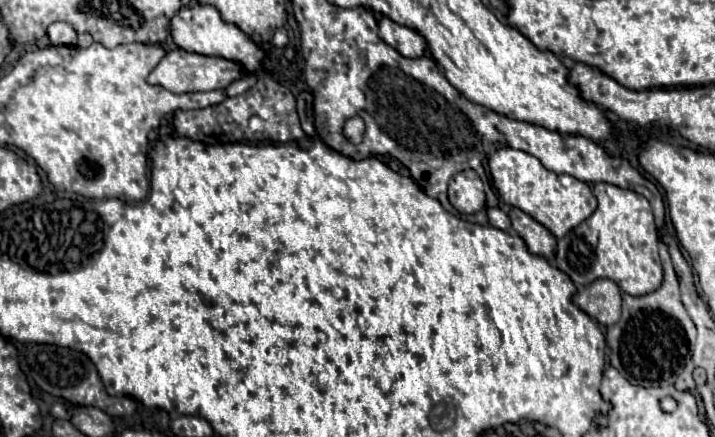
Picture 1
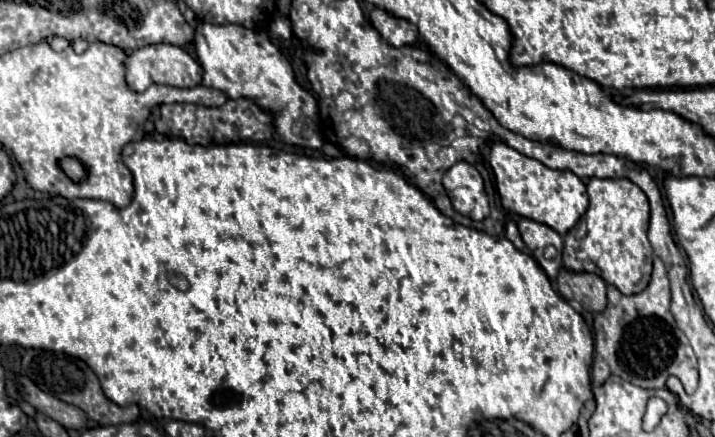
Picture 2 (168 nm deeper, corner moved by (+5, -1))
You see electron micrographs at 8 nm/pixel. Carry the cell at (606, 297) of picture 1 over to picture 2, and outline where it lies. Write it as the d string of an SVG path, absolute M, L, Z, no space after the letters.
M561 267L557 289L567 301L577 303L591 313L599 313L607 305L607 285L595 273L569 273L569 269Z

